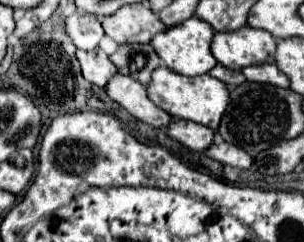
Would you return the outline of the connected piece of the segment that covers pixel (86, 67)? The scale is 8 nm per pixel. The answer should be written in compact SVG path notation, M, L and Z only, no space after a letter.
M95 48L93 52L85 52L85 50L77 50L77 58L81 62L81 72L83 76L97 86L105 86L115 74L117 68L115 64L109 60L109 56L101 50Z

